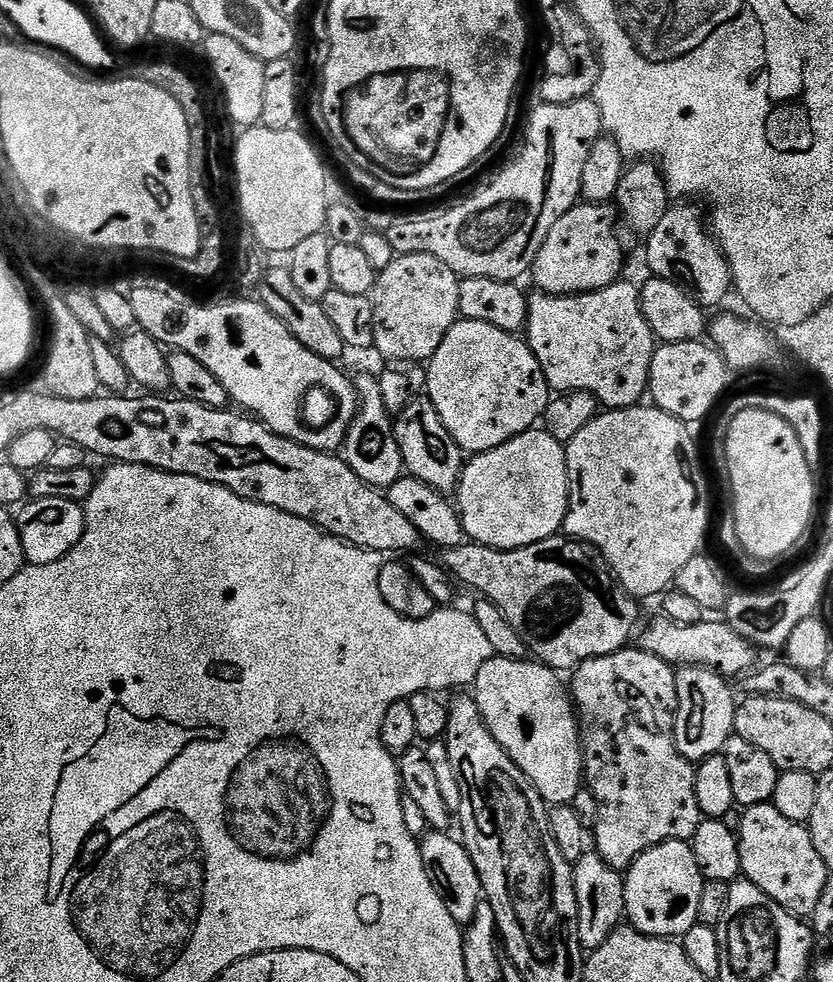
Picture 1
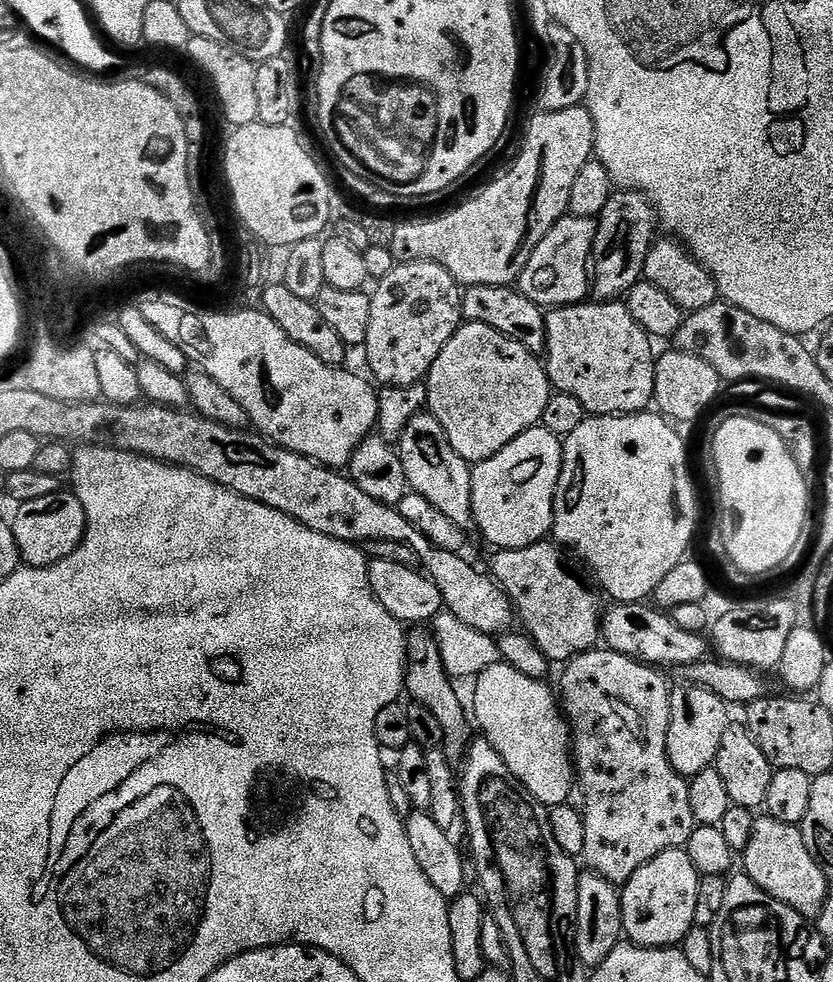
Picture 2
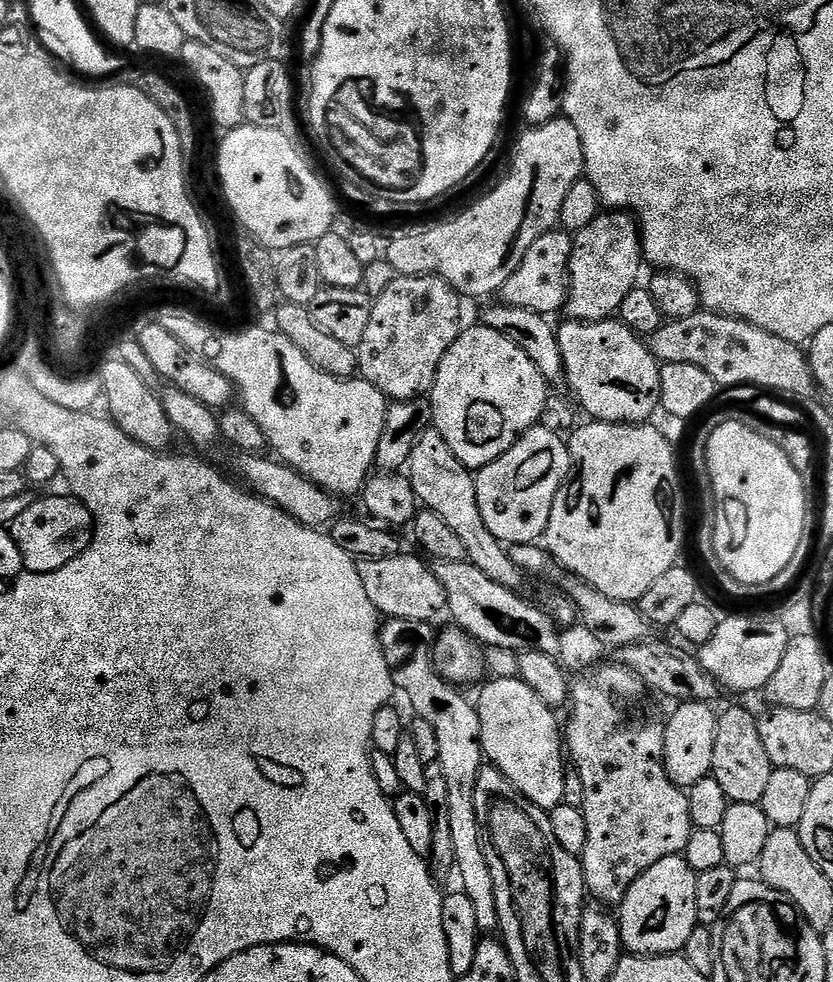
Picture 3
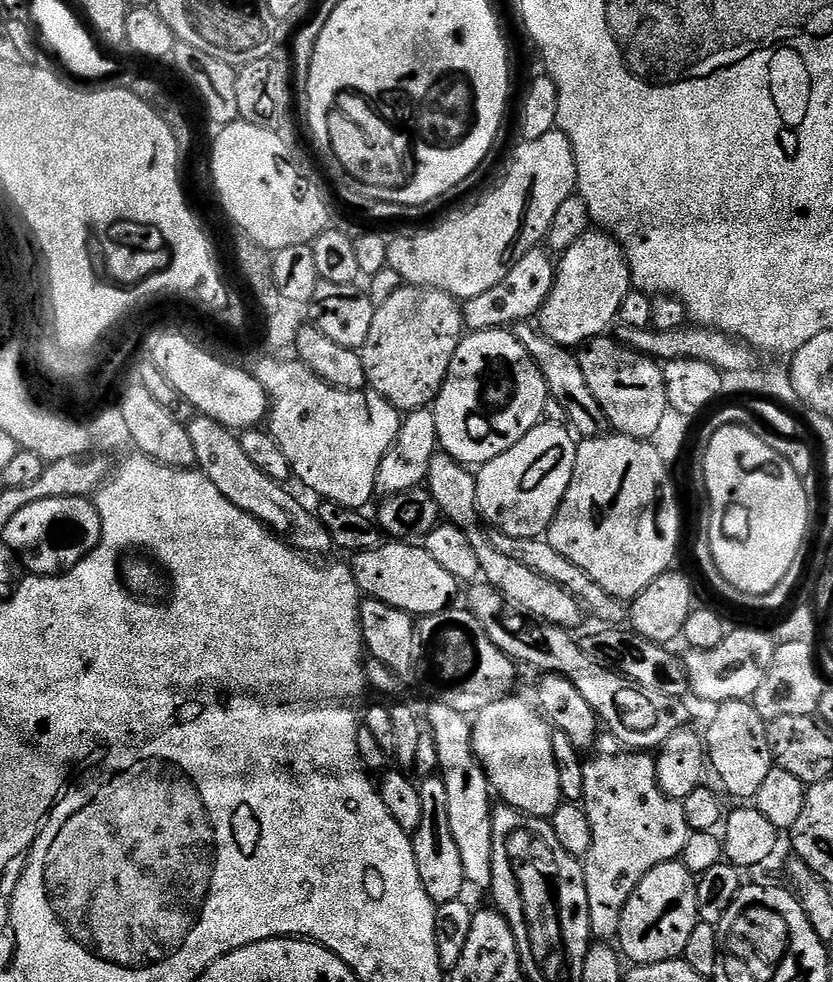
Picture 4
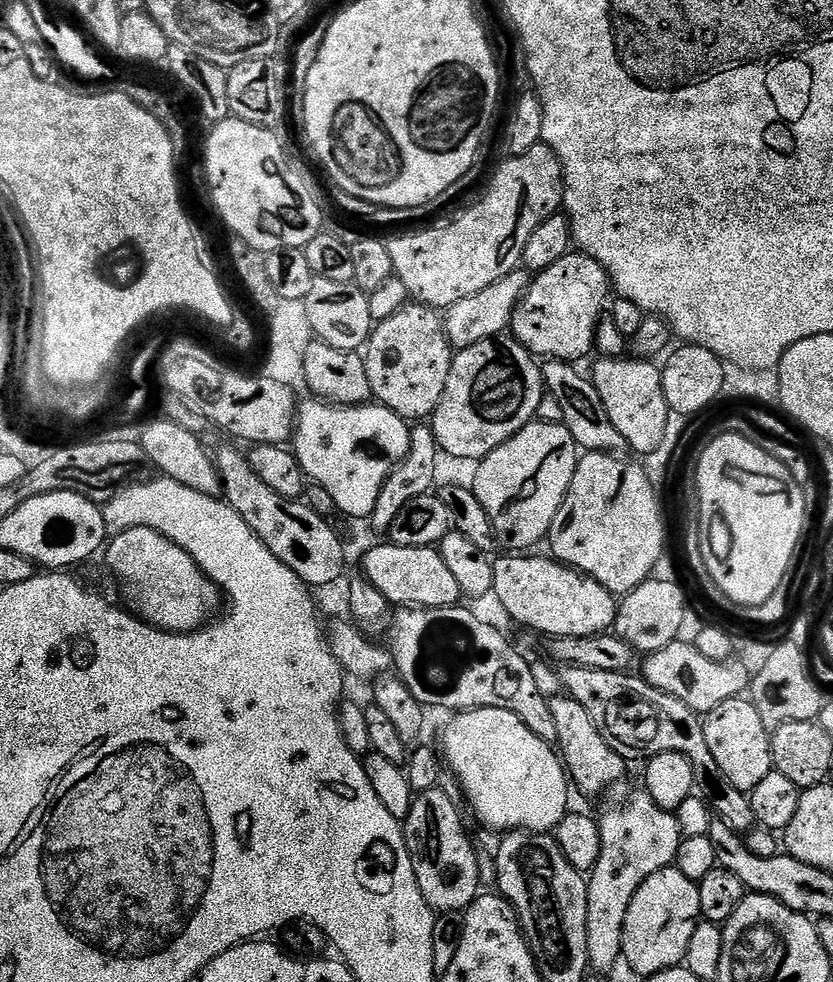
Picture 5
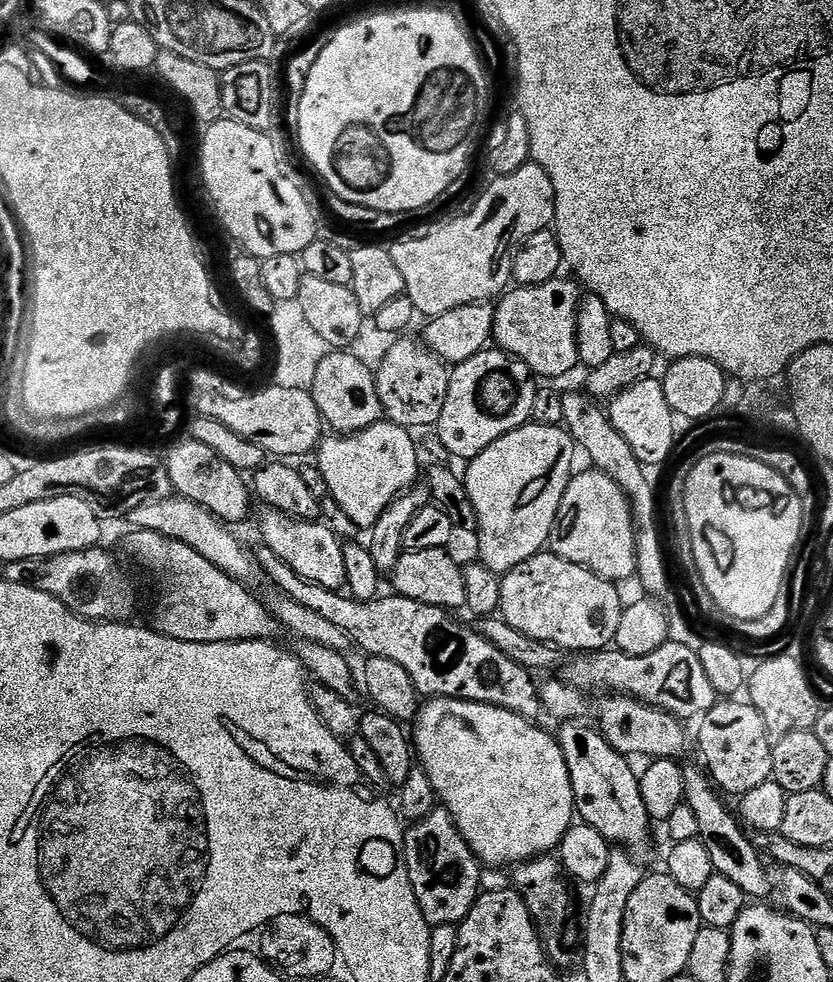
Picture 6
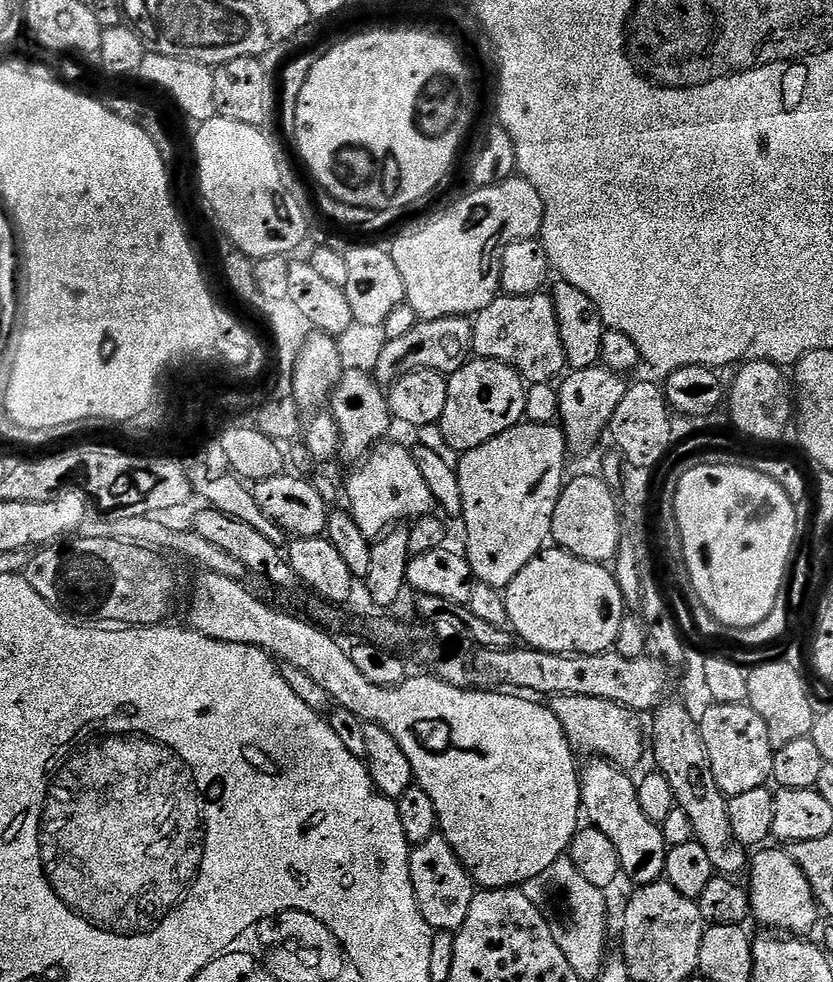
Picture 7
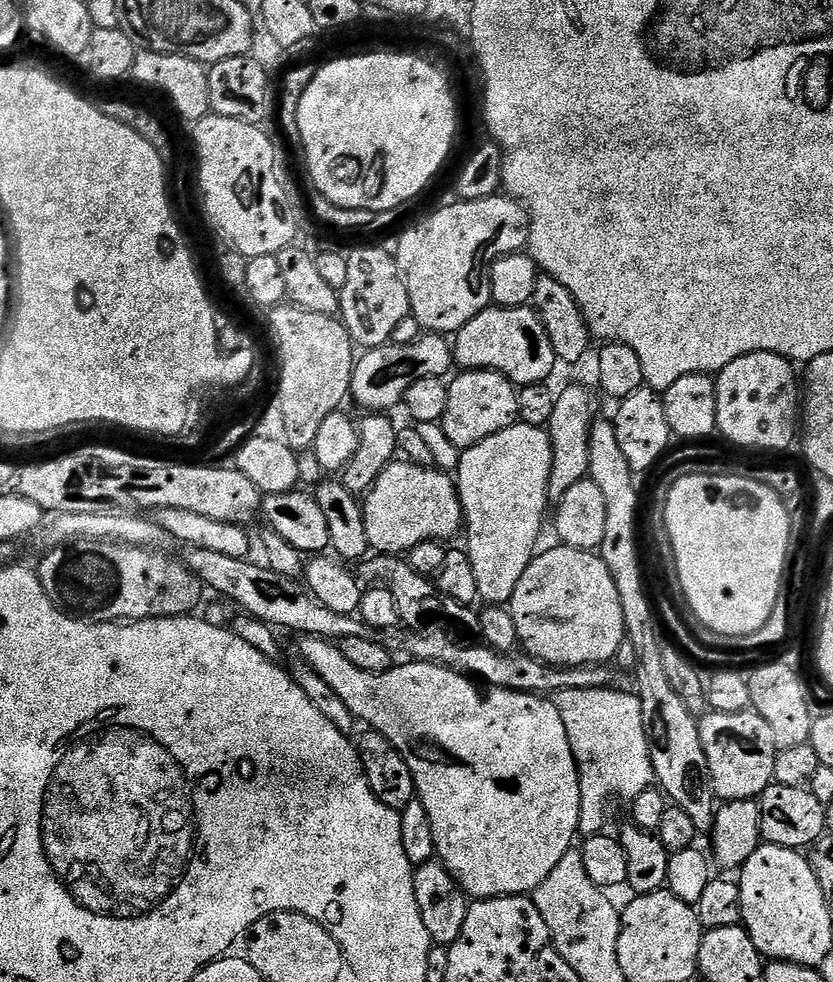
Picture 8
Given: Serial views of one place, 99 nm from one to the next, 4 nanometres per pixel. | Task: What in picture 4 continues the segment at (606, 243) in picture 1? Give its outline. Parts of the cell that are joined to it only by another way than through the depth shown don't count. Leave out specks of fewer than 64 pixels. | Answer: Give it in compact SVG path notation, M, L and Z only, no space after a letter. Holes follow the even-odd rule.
M543 247L532 248L522 254L522 258L518 258L510 274L506 274L498 286L490 286L490 290L478 294L478 298L463 301L465 329L468 332L485 332L491 328L508 328L539 317L540 308L546 302L556 277L556 264L551 258Z

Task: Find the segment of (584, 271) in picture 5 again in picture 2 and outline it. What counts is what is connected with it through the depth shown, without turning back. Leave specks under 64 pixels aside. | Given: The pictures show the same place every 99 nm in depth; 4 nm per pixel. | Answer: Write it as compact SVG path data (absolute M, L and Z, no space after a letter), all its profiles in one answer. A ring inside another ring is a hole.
M627 190L613 191L596 220L596 241L592 244L594 275L590 292L597 301L619 301L642 279L646 258L658 236L656 228L658 232L658 217L647 196Z

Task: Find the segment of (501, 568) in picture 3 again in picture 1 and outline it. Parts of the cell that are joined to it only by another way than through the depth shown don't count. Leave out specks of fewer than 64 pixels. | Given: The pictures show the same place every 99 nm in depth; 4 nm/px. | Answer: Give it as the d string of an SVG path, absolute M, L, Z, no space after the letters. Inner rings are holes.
M427 395L417 396L410 402L410 406L406 406L406 410L402 410L395 417L394 427L396 441L402 450L407 475L426 482L426 486L430 486L435 492L441 494L455 493L460 486L460 475L464 472L466 456L465 453L460 451L459 446L454 442L454 438L450 438L446 426L442 426L442 418L438 418L438 410L434 410L434 402L430 402Z

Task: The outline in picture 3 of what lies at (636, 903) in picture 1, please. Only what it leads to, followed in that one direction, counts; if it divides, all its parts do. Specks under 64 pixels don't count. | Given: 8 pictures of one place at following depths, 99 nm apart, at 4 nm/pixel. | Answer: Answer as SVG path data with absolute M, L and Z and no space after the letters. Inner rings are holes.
M683 855L654 862L618 906L620 941L633 956L671 956L683 953L690 934L696 927L694 886L697 873L684 861Z

